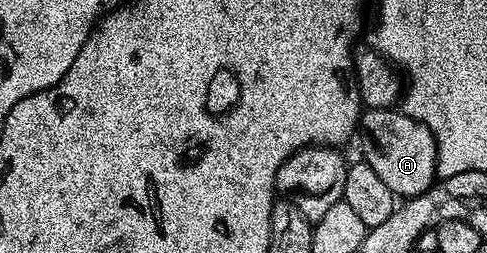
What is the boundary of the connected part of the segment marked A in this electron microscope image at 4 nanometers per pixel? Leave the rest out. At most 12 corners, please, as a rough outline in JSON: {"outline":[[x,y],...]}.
{"outline":[[402,110],[359,117],[362,162],[396,197],[436,182],[433,133]]}

